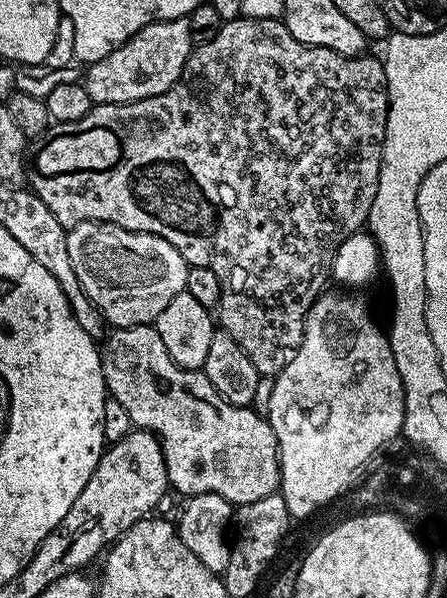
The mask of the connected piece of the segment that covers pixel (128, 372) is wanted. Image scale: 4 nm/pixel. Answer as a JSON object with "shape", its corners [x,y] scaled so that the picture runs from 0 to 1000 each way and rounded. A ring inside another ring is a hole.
{"shape":[[[342,543],[253,550],[246,559],[244,565],[239,565],[242,562],[233,565],[233,570],[237,569],[235,577],[230,570],[230,575],[224,579],[226,619],[230,620],[230,634],[235,635],[242,662],[271,676],[275,687],[284,687],[291,706],[304,716],[320,717],[327,724],[338,724],[358,736],[380,813],[389,819],[396,816],[407,824],[407,833],[421,834],[436,828],[479,824],[481,828],[499,828],[499,834],[508,834],[528,848],[550,844],[553,841],[570,841],[570,834],[588,834],[597,828],[622,823],[629,808],[629,776],[620,766],[620,736],[615,734],[615,721],[586,692],[564,681],[508,674],[494,666],[490,654],[481,654],[481,647],[472,647],[472,634],[463,634],[463,627],[450,617],[414,617],[409,612],[396,610],[391,600],[383,600],[374,580],[365,580],[365,567]]]}

